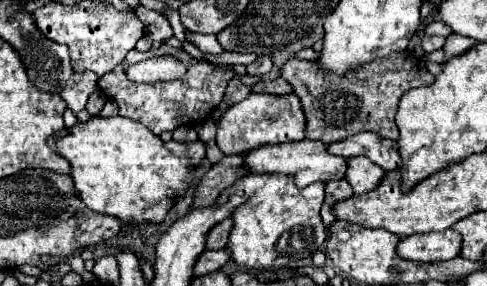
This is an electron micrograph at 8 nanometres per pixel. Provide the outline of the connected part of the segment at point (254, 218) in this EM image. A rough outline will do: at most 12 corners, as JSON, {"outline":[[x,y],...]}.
{"outline":[[247,174],[227,244],[247,268],[287,268],[327,238],[323,182]]}

